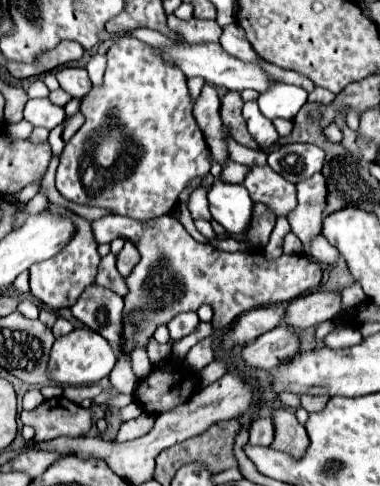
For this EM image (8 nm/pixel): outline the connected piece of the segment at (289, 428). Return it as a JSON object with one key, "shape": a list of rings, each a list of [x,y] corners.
{"shape":[[[279,408],[271,416],[273,428],[275,428],[275,438],[271,448],[275,450],[287,450],[295,454],[295,458],[303,456],[303,450],[307,448],[307,432],[295,418],[295,414],[289,408]]]}

